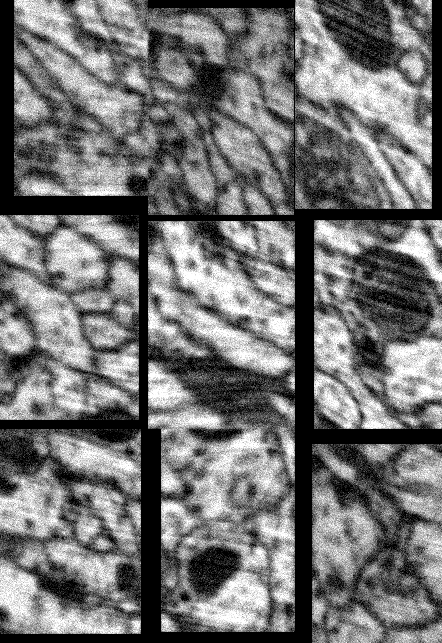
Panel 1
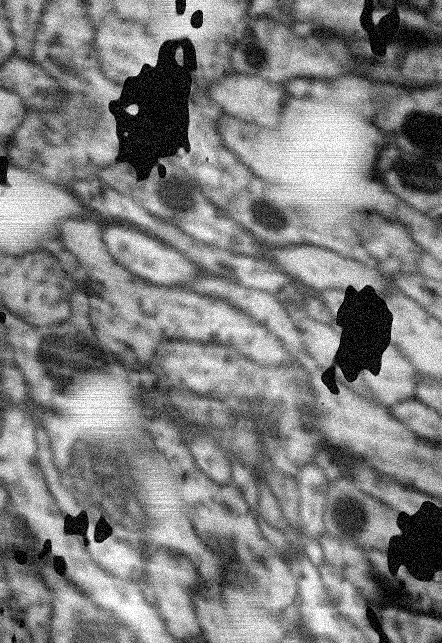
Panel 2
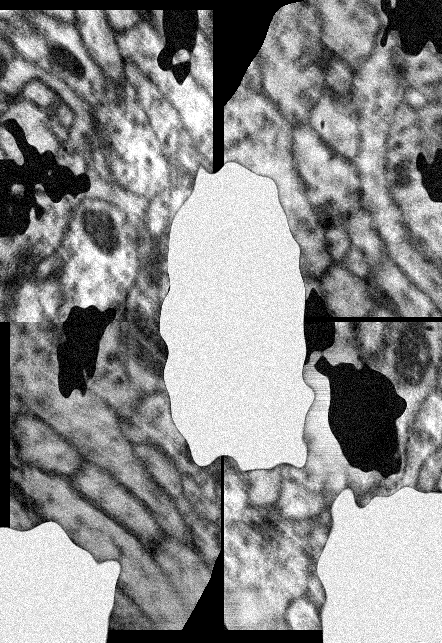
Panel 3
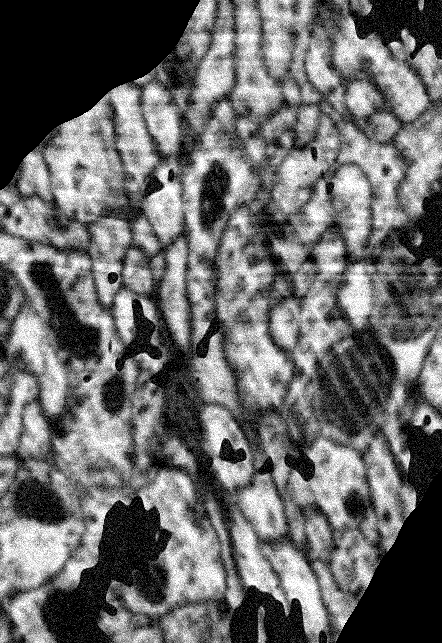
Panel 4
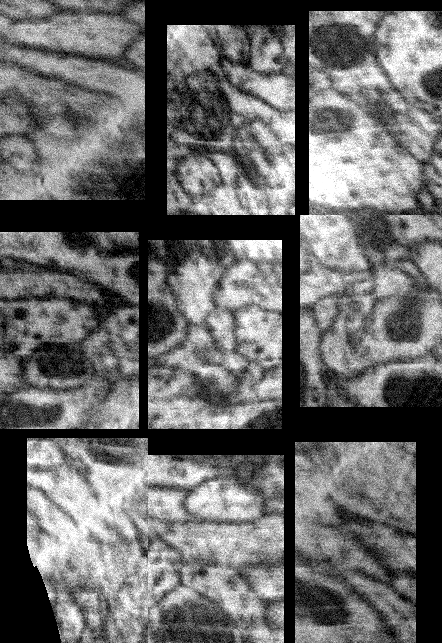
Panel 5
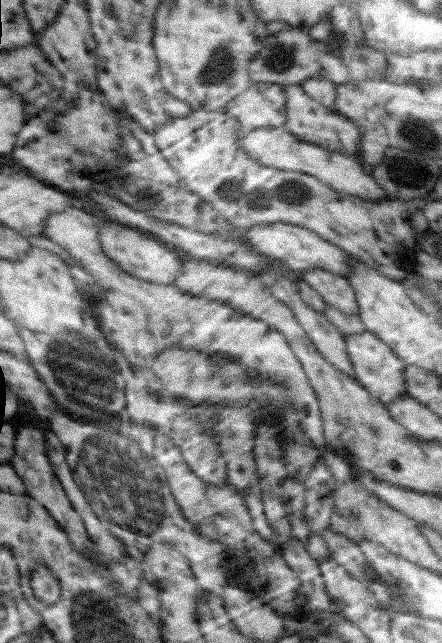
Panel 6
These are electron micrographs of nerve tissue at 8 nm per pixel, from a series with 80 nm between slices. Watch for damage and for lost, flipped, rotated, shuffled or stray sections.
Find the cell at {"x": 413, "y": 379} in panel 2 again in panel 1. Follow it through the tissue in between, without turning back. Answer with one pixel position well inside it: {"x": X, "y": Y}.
{"x": 76, "y": 267}

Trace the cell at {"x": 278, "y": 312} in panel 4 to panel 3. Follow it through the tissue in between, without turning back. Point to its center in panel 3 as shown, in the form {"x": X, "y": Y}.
{"x": 301, "y": 618}

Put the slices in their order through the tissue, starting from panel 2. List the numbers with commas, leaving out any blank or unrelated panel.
2, 6, 1, 4, 5, 3

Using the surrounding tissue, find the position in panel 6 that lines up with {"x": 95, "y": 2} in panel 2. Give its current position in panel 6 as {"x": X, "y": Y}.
{"x": 98, "y": 11}

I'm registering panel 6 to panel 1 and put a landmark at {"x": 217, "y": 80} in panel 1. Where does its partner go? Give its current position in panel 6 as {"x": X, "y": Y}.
{"x": 240, "y": 573}

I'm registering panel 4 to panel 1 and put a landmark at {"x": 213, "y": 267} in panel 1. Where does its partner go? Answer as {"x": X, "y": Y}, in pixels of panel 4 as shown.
{"x": 242, "y": 266}

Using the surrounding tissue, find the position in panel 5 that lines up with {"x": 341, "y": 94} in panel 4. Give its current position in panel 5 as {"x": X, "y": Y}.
{"x": 370, "y": 295}

